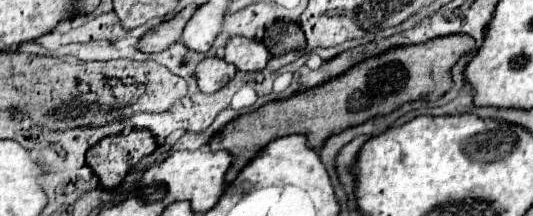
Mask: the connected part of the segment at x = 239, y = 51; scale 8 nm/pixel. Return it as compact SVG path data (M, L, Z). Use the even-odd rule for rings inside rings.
M232 36L226 42L224 60L234 64L242 72L264 70L268 60L270 60L270 52L258 40L250 40L244 36Z

